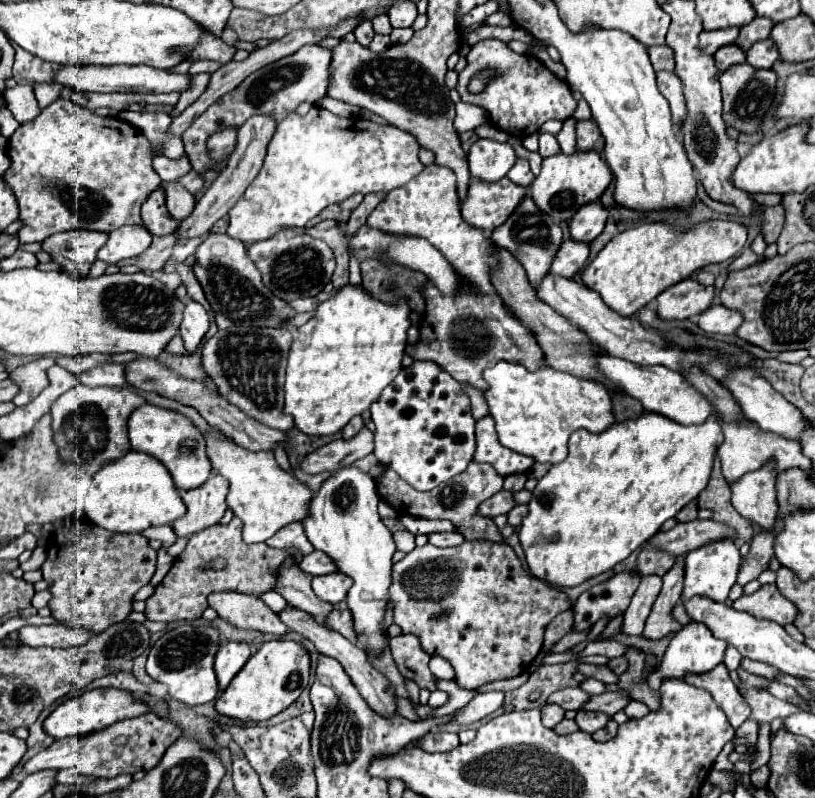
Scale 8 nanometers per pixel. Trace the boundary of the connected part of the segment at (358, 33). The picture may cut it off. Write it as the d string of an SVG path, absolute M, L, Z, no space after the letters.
M363 20L357 28L355 28L355 40L361 44L361 46L369 46L369 42L373 40L373 36L375 36L375 32L373 32L373 28L371 28L371 22L369 20Z

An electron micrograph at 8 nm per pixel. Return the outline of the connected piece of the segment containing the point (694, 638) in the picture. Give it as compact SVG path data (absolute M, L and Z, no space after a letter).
M691 622L689 626L685 626L679 634L675 634L671 638L671 644L663 656L661 668L649 675L649 687L652 690L658 690L661 686L661 679L683 678L685 674L705 674L705 672L713 670L717 664L723 662L725 648L727 648L727 642L715 638L711 634L711 630L707 630L707 626L703 626L699 622Z

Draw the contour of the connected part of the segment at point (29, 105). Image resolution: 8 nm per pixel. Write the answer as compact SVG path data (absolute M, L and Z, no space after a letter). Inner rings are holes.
M15 86L11 90L5 90L5 102L19 124L31 122L41 112L31 86Z

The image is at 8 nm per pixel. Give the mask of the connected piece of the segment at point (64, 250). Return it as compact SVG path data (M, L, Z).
M71 230L63 234L53 234L51 238L41 242L41 248L51 256L55 264L59 264L61 272L69 276L85 278L89 276L89 268L95 262L97 250L107 242L107 234L91 232L91 230Z

